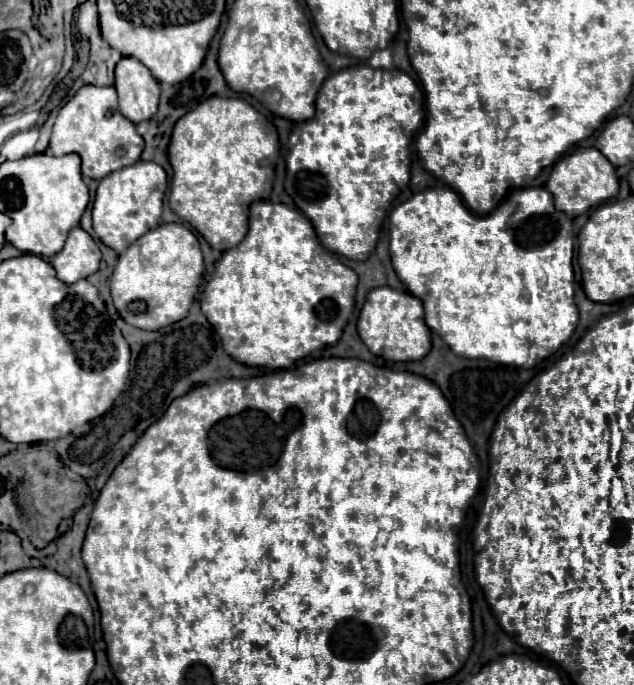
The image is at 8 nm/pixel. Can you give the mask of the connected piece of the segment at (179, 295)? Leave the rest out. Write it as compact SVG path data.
M180 223L160 225L142 235L120 255L120 261L110 277L114 307L126 323L138 329L162 329L188 315L202 281L202 273L204 261L196 235Z

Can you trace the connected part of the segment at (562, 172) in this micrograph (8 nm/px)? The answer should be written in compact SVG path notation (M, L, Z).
M580 147L568 153L566 157L562 157L554 165L546 181L546 189L554 195L554 203L558 211L564 211L570 217L576 217L586 213L594 205L614 199L618 195L618 175L614 165L596 147Z

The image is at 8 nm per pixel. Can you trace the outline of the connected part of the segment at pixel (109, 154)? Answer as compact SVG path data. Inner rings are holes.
M84 85L78 89L78 93L60 109L56 117L50 139L52 155L78 153L82 157L82 175L96 181L104 179L112 171L134 165L144 149L144 139L136 131L136 125L120 115L116 107L114 87ZM118 149L124 149L124 155L118 155Z

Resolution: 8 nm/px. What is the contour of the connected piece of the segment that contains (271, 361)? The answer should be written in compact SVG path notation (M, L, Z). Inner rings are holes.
M256 201L250 205L250 227L248 227L248 233L244 237L244 241L232 249L232 251L226 251L222 255L222 259L218 261L216 265L216 271L214 271L214 277L206 283L204 287L204 293L202 293L202 313L206 315L208 323L214 327L214 331L220 335L222 339L222 347L224 351L234 357L238 363L244 363L244 365L250 365L250 367L268 367L268 369L288 369L294 361L310 355L312 351L316 349L322 349L326 345L334 345L340 335L342 335L342 329L352 313L352 307L354 307L354 295L356 295L356 285L358 285L358 275L348 269L344 263L340 263L330 251L326 251L320 243L318 243L318 237L316 237L316 231L310 223L308 217L304 217L298 209L290 209L288 205L284 203L270 203L270 201Z

